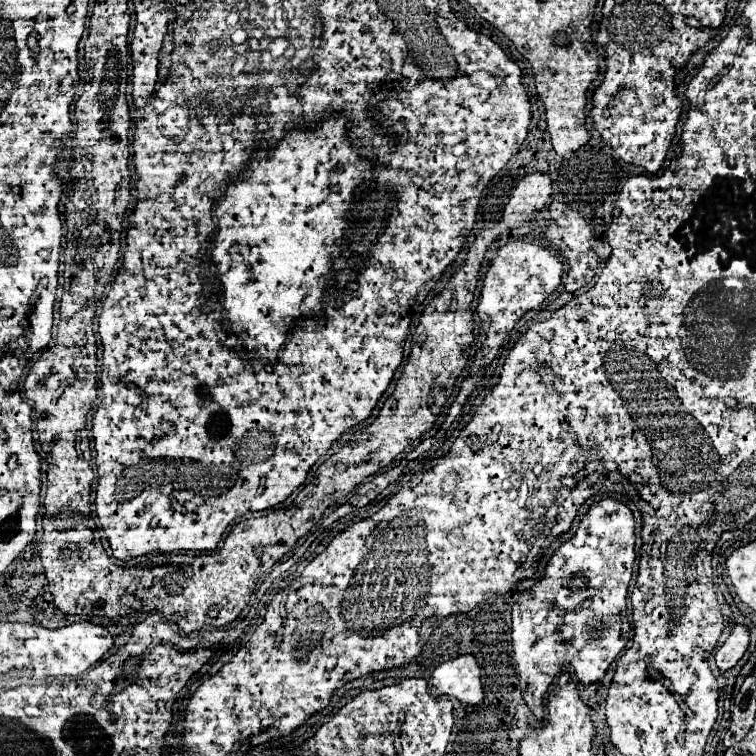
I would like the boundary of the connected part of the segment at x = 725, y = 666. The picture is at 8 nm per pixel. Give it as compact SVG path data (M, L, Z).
M735 625L733 631L729 633L727 641L717 647L715 651L715 663L719 671L729 671L737 665L737 661L745 655L749 647L749 629L743 625Z

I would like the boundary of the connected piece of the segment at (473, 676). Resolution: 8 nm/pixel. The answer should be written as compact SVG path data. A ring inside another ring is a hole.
M461 655L441 663L433 671L429 691L433 697L453 697L463 705L479 705L483 701L483 687L475 657Z

